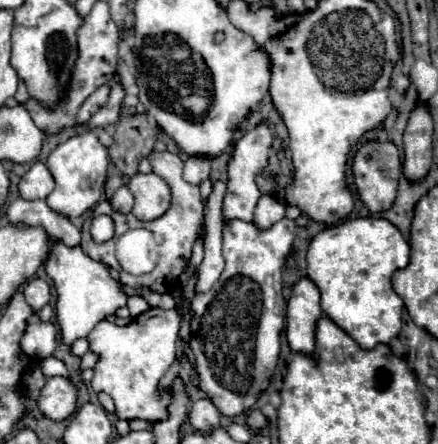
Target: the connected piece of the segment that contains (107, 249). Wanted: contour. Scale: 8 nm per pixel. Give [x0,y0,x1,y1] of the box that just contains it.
[82,220,118,270]

